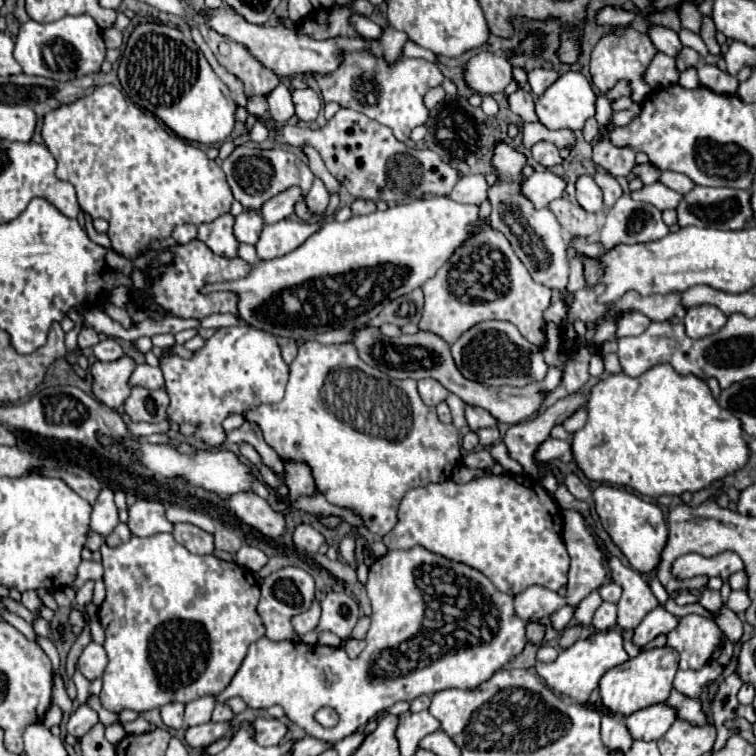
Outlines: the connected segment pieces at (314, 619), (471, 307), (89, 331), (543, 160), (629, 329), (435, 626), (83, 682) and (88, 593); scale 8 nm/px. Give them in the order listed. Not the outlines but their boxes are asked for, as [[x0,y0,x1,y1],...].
[[292,602,320,636],[418,220,550,346],[78,326,100,348],[530,142,562,168],[618,312,650,338],[218,546,526,742],[72,668,91,704],[76,580,94,606]]

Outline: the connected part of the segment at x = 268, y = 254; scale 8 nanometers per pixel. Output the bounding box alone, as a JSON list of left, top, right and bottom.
[256,220,318,260]

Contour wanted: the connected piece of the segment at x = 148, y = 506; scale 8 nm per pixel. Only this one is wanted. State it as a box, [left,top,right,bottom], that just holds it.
[128,500,174,536]

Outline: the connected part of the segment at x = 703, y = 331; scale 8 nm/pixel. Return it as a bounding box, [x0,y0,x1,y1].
[684,304,726,338]

